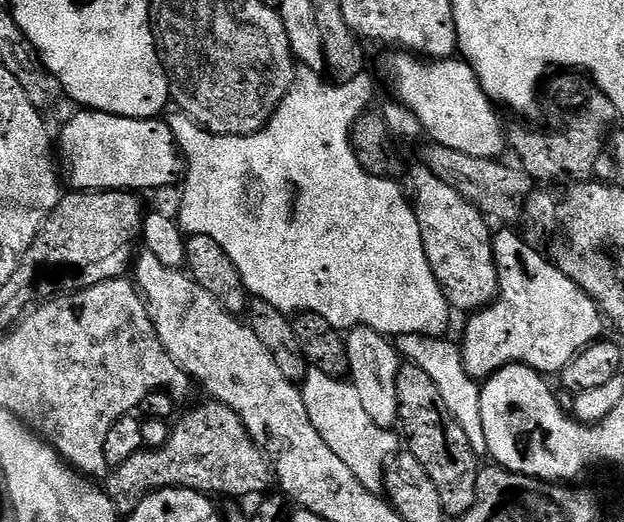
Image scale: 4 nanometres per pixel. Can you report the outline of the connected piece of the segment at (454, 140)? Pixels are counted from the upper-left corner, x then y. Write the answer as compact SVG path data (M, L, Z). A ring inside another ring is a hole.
M398 50L393 53L394 57L386 64L386 76L390 79L390 84L394 87L394 92L398 97L396 97L397 103L401 107L408 109L412 114L416 114L416 118L422 123L423 133L428 137L431 136L431 141L434 144L439 144L440 146L448 146L452 150L460 150L460 154L472 154L472 158L488 158L493 160L495 158L501 157L508 148L508 136L504 131L502 132L502 124L498 121L498 116L494 111L496 111L496 106L494 102L487 96L486 92L483 91L482 87L478 82L478 76L475 75L472 70L472 66L468 63L463 62L458 58L447 58L445 60L434 60L431 62L426 58L419 58L417 55L411 54L405 50Z

